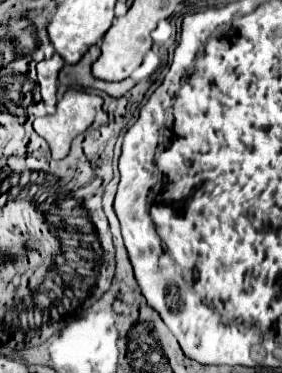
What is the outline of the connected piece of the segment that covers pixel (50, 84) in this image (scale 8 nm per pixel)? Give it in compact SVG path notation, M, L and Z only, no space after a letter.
M55 53L51 59L45 59L37 65L37 75L39 75L39 87L45 105L55 105L57 103L57 75L59 69L63 67L63 59Z

